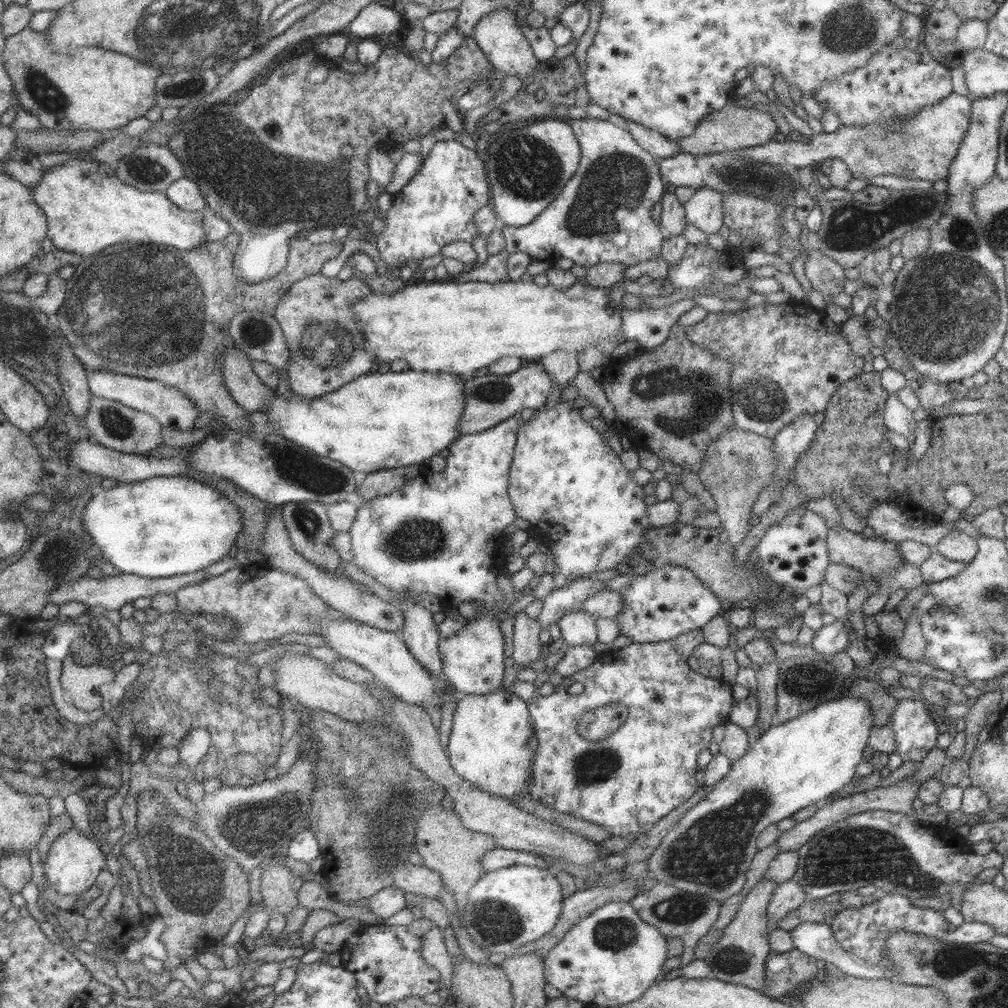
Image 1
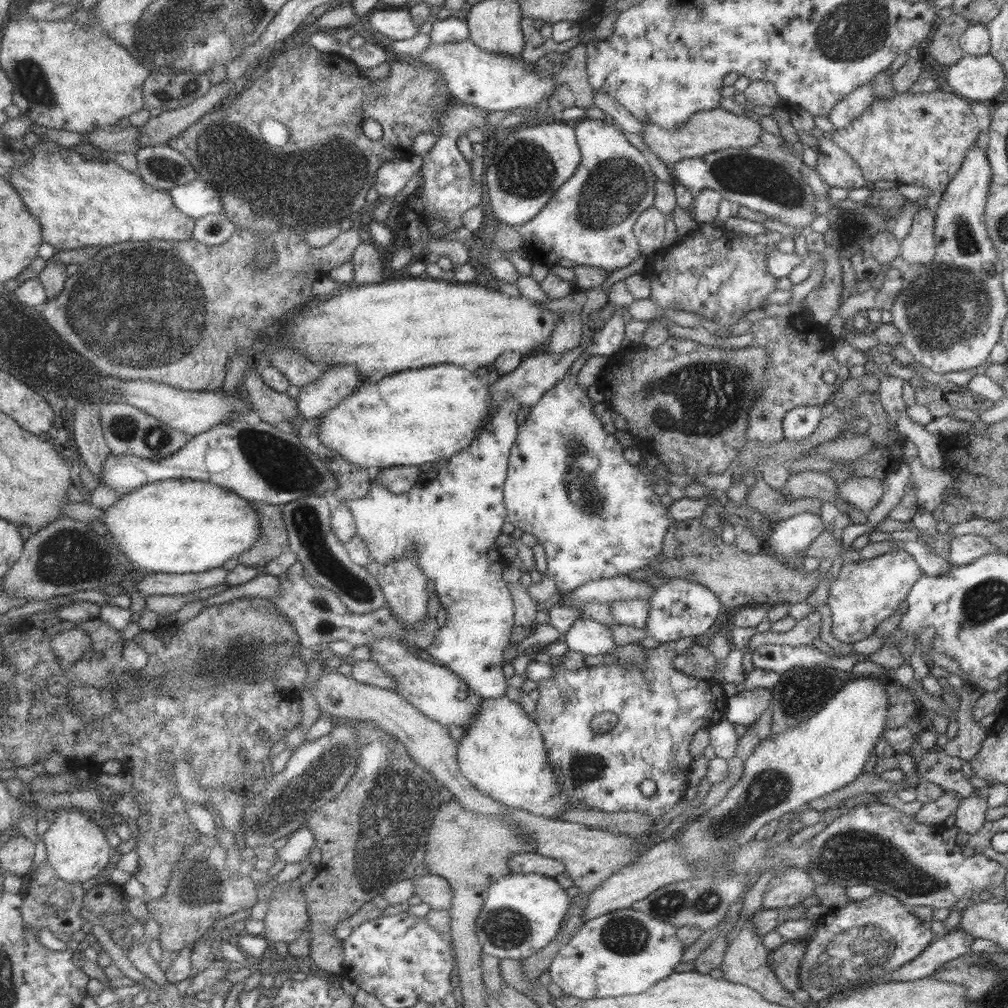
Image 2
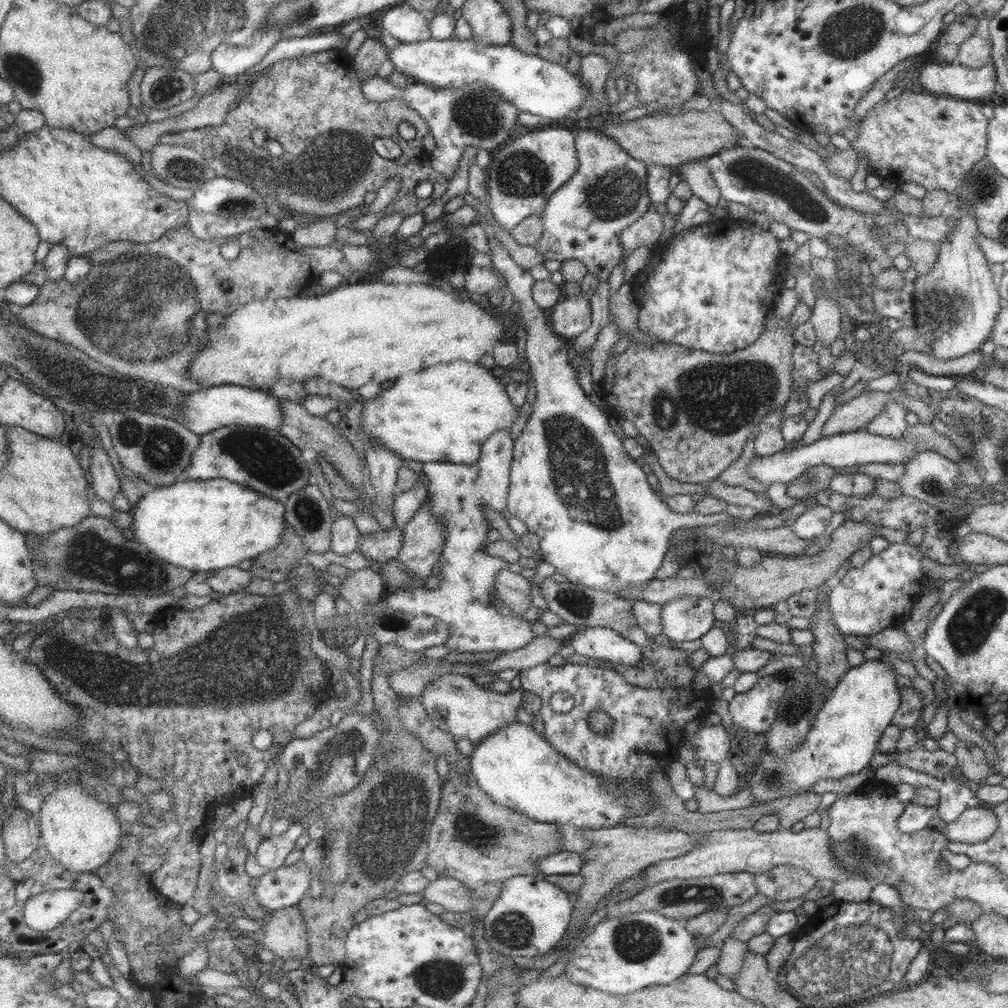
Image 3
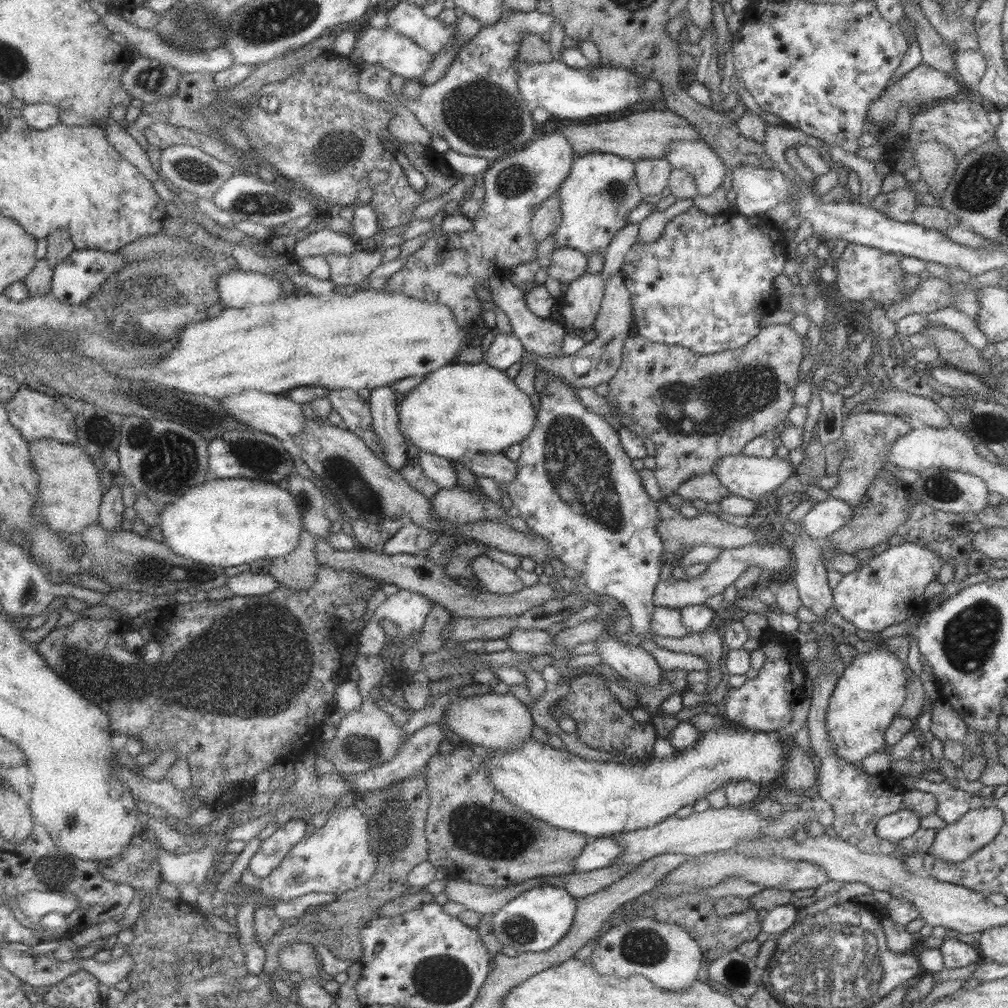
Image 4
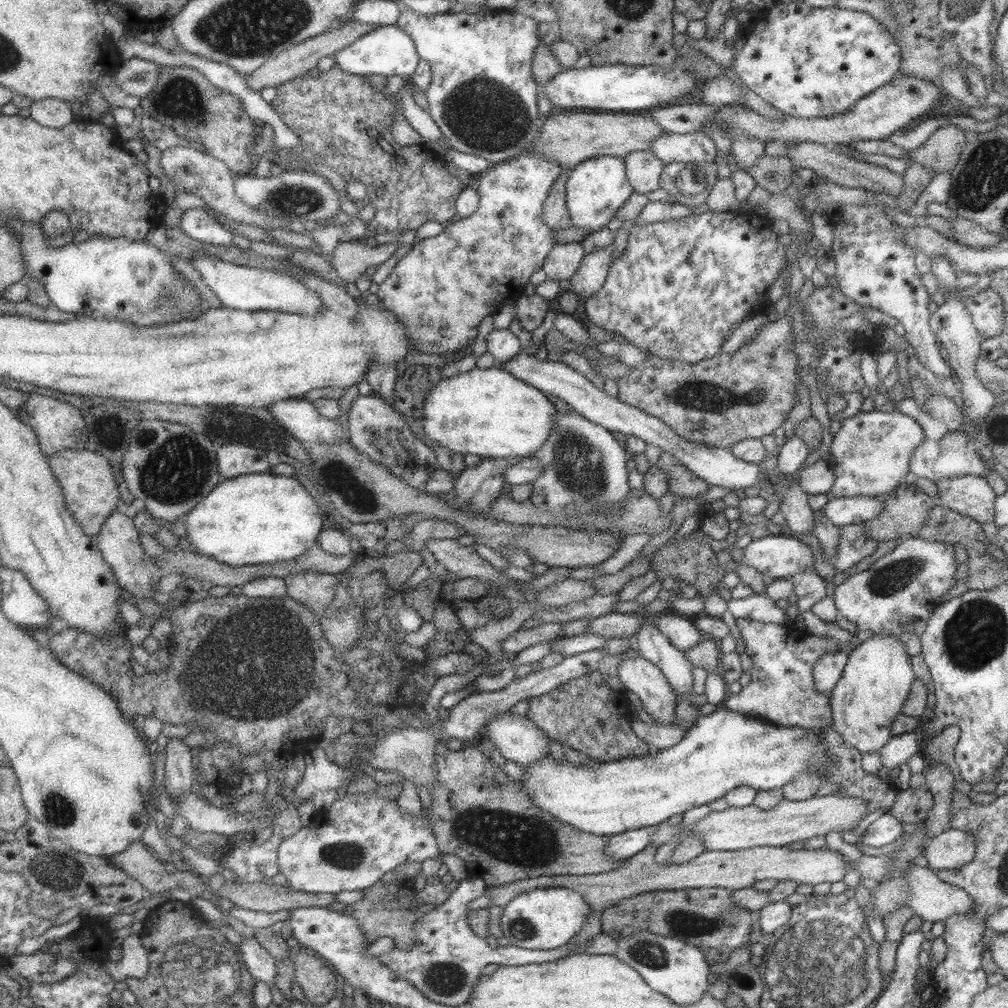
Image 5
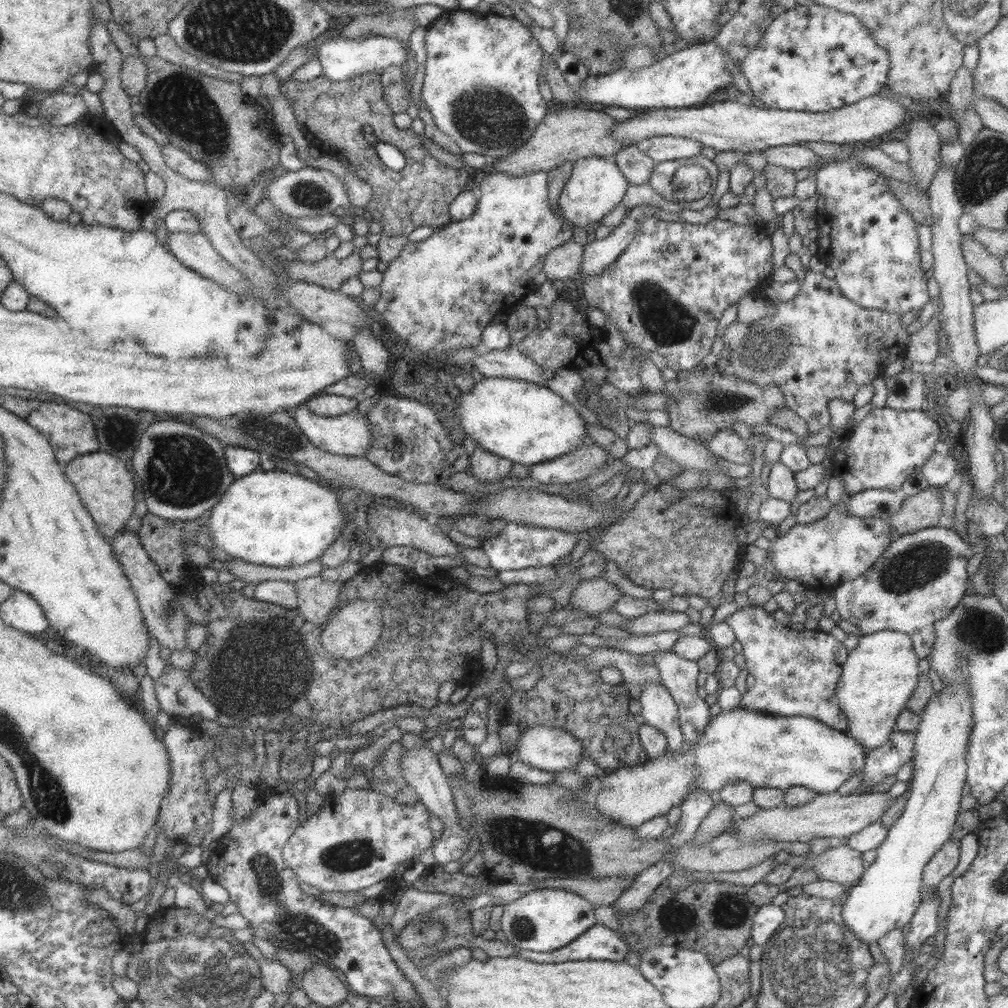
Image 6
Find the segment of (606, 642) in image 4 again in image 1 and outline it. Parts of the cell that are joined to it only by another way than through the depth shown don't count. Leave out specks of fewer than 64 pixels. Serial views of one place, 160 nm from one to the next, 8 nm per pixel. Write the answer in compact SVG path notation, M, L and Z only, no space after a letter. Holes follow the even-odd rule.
M574 610L560 617L556 622L560 628L561 640L568 647L589 646L596 648L600 627L595 617L583 610Z

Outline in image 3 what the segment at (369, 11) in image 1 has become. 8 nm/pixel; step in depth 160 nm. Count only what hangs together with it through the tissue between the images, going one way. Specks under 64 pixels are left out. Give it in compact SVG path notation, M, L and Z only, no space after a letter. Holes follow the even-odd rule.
M404 2L395 4L383 14L381 30L401 43L428 40L429 22L422 15L423 12L407 6Z

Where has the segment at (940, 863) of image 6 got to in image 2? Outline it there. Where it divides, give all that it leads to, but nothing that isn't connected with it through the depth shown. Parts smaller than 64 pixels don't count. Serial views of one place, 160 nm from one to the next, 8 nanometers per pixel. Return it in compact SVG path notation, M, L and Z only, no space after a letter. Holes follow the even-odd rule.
M975 792L967 798L963 798L953 814L953 826L959 831L967 834L975 834L982 826L985 820L985 810L987 804L983 798L979 798Z

